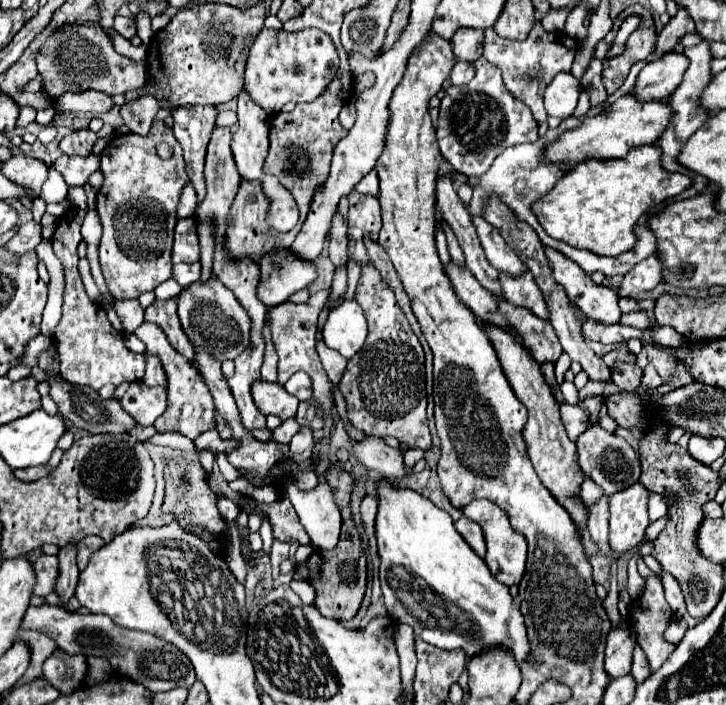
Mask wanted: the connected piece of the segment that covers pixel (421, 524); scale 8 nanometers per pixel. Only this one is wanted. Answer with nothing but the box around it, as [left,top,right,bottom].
[376,483,530,665]

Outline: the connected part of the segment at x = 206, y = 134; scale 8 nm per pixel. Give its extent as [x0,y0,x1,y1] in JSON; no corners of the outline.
[172,107,216,205]

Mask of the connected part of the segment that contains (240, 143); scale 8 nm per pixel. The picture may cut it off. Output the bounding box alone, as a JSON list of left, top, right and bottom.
[232,91,270,181]

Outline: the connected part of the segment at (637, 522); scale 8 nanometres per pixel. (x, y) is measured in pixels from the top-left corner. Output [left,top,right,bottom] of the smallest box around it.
[610,483,648,553]

